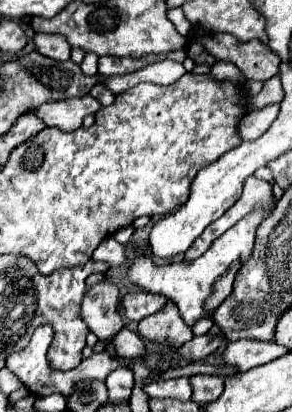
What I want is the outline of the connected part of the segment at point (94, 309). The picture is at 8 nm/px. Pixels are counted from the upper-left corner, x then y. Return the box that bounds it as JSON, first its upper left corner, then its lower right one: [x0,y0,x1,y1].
[81,277,123,341]

